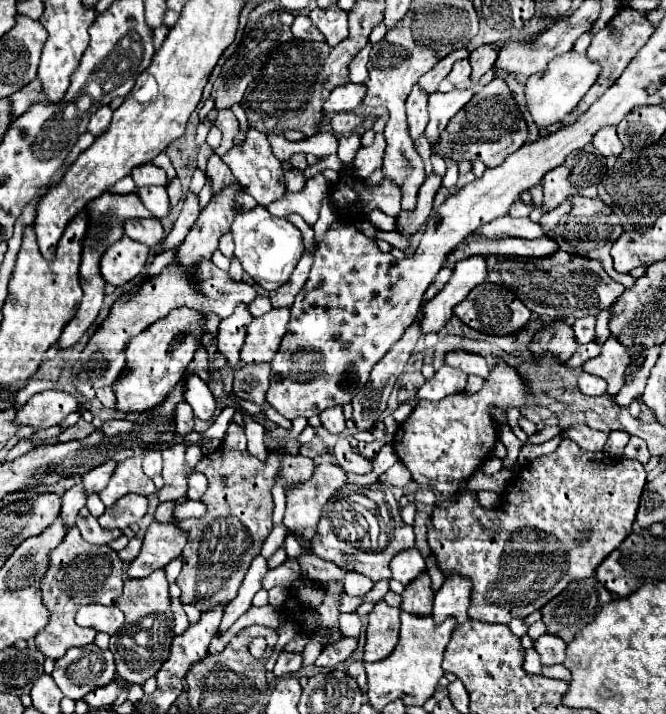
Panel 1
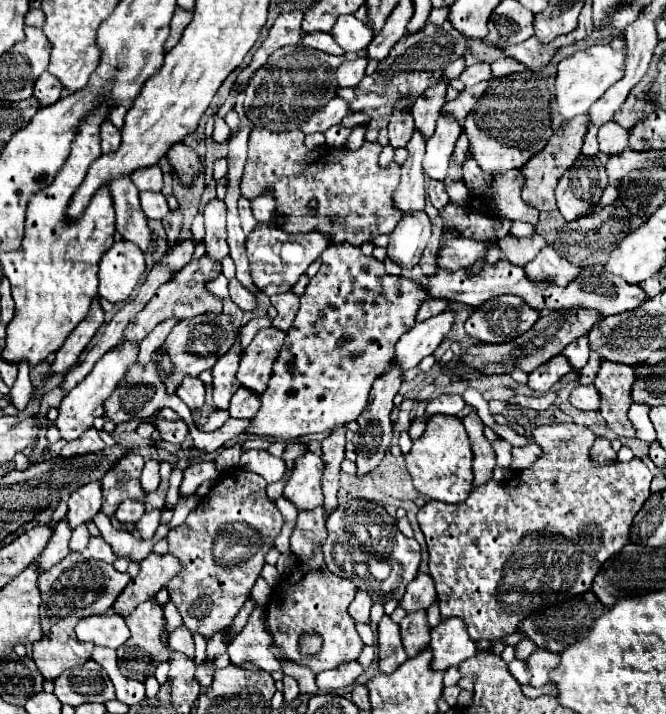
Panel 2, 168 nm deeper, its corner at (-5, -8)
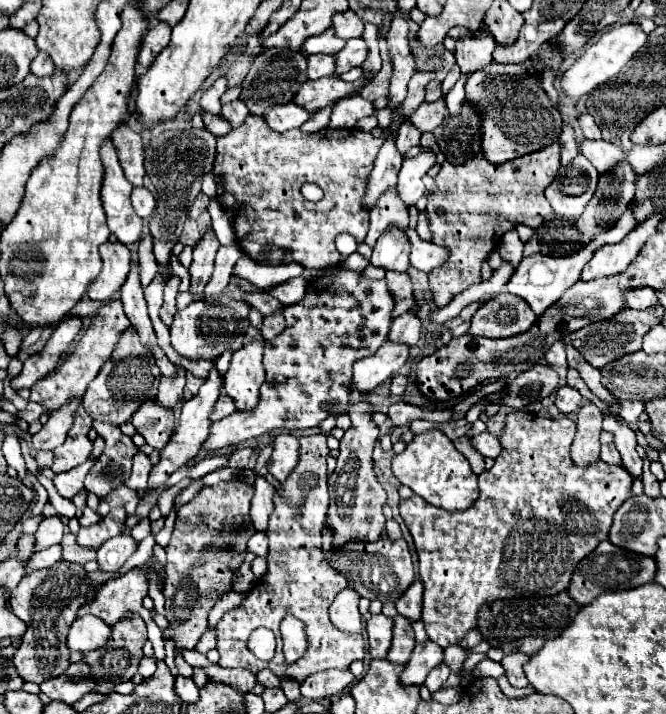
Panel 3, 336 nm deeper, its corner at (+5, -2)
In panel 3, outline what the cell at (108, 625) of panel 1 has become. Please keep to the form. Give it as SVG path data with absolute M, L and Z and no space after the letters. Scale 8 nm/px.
M80 616L70 626L68 648L70 650L82 650L82 652L102 648L104 642L110 640L110 634L112 634L112 626L102 622L102 618Z

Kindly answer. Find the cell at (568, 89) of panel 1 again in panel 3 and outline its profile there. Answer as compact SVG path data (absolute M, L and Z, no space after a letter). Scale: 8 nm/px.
M622 24L622 26L610 28L608 32L604 32L602 38L596 44L586 46L584 54L580 58L576 58L576 62L570 66L570 70L566 70L562 74L560 86L562 86L564 94L570 98L580 98L584 94L590 94L594 88L604 84L606 80L614 78L632 60L632 56L644 46L646 38L648 36L634 24Z

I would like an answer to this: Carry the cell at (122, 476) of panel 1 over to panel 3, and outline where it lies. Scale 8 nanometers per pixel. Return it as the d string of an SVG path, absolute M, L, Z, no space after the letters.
M94 422L92 426L104 438L106 448L88 472L84 486L88 492L94 492L98 498L104 498L128 480L136 446L128 436L120 432L118 426L112 426L108 422Z

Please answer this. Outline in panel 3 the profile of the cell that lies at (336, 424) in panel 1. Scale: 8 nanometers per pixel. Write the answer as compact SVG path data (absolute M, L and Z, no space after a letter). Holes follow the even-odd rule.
M324 434L300 438L300 466L296 466L296 474L292 474L292 478L288 478L288 482L282 484L286 498L284 500L274 498L276 508L268 524L268 536L270 536L268 572L262 576L262 580L258 580L254 590L246 594L246 600L234 610L226 612L216 626L218 632L216 650L220 652L218 664L224 668L246 668L254 674L262 668L270 668L278 678L294 678L298 682L304 682L314 672L330 670L330 668L344 670L350 666L352 660L364 660L366 646L362 634L336 630L336 626L330 622L328 616L328 608L332 600L340 590L348 586L348 580L338 570L326 566L322 558L320 532L328 512L328 486L326 486L328 454L330 448L326 444ZM286 614L292 614L306 624L306 634L310 640L306 654L294 664L288 664L282 656L282 638L278 624ZM260 626L272 630L278 640L276 654L268 662L258 662L256 656L250 650L246 650L246 640L250 632L254 632Z

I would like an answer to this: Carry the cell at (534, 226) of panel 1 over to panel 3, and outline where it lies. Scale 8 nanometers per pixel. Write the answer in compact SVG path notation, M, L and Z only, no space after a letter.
M406 228L406 234L412 242L412 254L410 254L410 264L416 268L416 270L422 270L422 272L432 272L440 266L444 266L450 258L450 250L446 246L438 246L434 242L424 242L416 230L412 228Z

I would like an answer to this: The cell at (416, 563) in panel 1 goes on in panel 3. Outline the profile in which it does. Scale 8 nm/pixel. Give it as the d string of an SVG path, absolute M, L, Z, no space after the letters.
M416 580L412 582L412 586L400 596L400 600L396 600L396 610L398 614L410 618L410 620L418 620L422 614L422 582Z

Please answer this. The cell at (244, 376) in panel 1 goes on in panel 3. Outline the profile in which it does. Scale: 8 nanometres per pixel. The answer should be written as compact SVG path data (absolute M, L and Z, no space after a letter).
M222 394L222 396L218 398L218 402L216 402L216 410L212 412L212 422L216 422L216 420L222 420L224 416L232 414L234 410L236 410L236 404L234 404L234 400L232 400L228 394Z

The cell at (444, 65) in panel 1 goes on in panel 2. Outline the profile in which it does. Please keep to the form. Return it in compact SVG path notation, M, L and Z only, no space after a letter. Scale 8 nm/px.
M438 82L434 86L430 86L422 96L416 98L414 106L412 106L412 116L414 116L414 128L418 128L424 136L424 140L428 140L434 134L436 128L436 120L440 116L440 108L446 102L446 86L448 82Z

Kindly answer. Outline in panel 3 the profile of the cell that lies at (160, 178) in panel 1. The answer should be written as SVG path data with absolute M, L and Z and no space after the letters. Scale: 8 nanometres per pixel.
M132 117L130 126L120 124L112 132L112 142L118 150L118 160L124 170L124 176L132 186L140 186L144 182L144 145L139 132L139 122Z

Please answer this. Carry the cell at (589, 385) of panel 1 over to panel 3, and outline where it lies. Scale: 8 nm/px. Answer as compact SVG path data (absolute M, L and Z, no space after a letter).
M562 386L556 392L556 402L554 404L564 414L576 412L580 408L580 404L582 404L582 394L576 388L572 388L572 386Z

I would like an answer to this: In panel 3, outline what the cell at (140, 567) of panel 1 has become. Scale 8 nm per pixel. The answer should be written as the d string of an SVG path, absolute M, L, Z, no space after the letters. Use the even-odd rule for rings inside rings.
M138 566L130 572L104 582L98 586L92 602L84 604L78 616L92 614L114 626L128 612L138 612L142 606L142 598L148 594L148 568ZM142 576L144 580L140 580Z

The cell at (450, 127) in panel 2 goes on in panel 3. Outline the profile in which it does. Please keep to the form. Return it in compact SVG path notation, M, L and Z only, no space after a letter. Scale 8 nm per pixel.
M420 146L420 154L414 156L412 160L404 160L402 170L398 174L398 192L404 198L404 204L412 208L418 198L424 194L424 184L422 176L428 174L428 170L436 164L436 152L432 148Z

